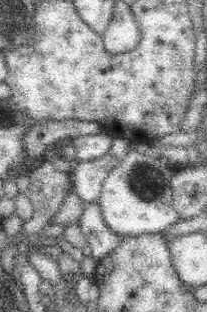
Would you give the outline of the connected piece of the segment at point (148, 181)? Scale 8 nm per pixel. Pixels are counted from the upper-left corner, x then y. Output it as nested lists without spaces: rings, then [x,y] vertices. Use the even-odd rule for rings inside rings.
[[[128,145],[124,154],[117,167],[104,179],[98,197],[103,219],[110,231],[119,237],[162,234],[180,219],[172,202],[171,178],[174,175],[170,163],[155,153],[139,153]]]

